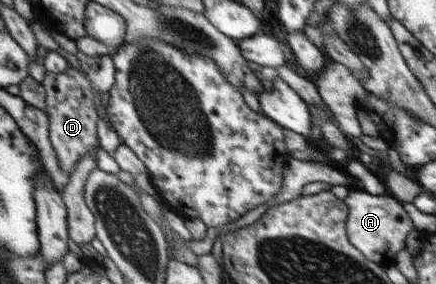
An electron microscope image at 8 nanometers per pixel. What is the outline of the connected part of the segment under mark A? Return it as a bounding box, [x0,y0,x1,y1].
[344,189,415,268]

